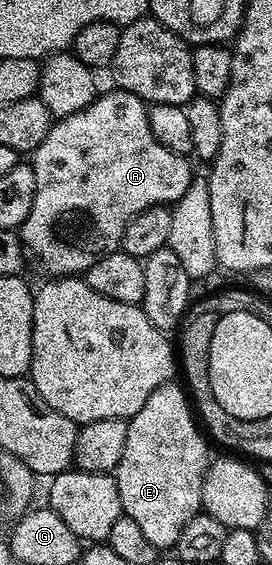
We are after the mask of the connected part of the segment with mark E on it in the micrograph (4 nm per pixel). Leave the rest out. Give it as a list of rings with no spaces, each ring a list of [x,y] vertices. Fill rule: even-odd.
[[[170,381],[155,389],[143,409],[128,420],[127,446],[115,472],[123,514],[137,522],[158,549],[176,548],[180,531],[202,510],[203,481],[211,462],[210,444],[195,418],[190,396],[184,386],[175,384]]]

